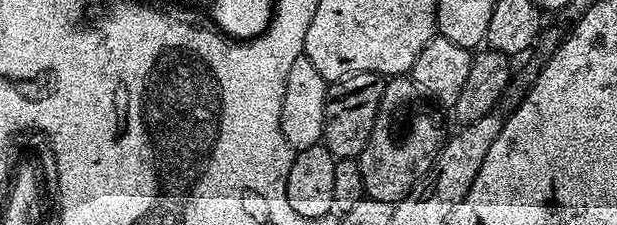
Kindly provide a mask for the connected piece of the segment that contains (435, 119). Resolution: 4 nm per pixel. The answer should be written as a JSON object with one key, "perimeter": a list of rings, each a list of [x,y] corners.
{"perimeter":[[[394,76],[386,82],[368,144],[356,159],[360,176],[364,176],[365,197],[399,202],[426,175],[442,151],[444,141],[442,118],[438,113],[439,107],[409,76]]]}

